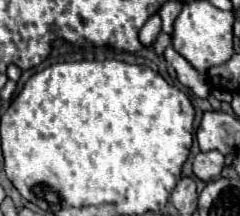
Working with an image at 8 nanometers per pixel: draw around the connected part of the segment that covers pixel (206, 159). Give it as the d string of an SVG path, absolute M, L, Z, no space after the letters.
M208 151L208 153L198 153L194 157L194 175L200 181L212 181L216 177L220 177L222 169L224 169L224 155L218 151Z

